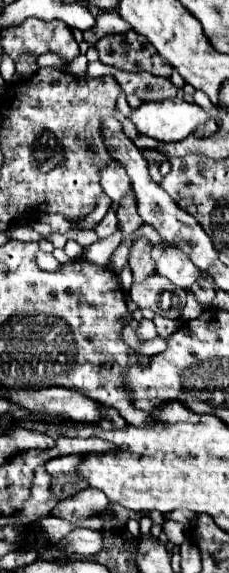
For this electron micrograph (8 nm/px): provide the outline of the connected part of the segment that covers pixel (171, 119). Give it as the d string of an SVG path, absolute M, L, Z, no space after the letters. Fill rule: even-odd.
M179 97L145 101L131 111L129 119L139 133L159 141L181 141L203 125L201 107Z

